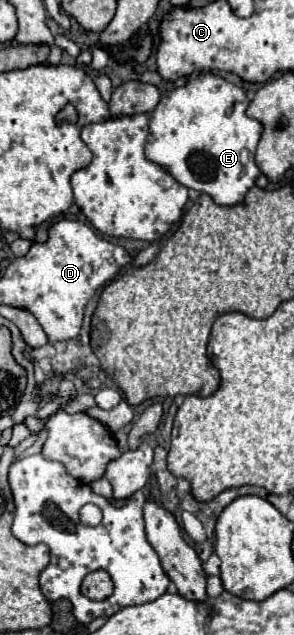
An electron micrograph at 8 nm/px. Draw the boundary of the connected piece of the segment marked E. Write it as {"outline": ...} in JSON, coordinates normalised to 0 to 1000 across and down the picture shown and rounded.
{"outline":[[[690,115],[636,134],[602,137],[548,150],[541,165],[514,178],[507,216],[493,225],[493,247],[548,263],[561,263],[616,291],[704,304],[745,323],[806,323],[833,313],[840,301],[867,291],[867,282],[888,276],[888,266],[867,257],[867,235],[895,209],[895,197],[874,187],[840,184],[847,156],[833,143],[759,124],[738,115]]]}

